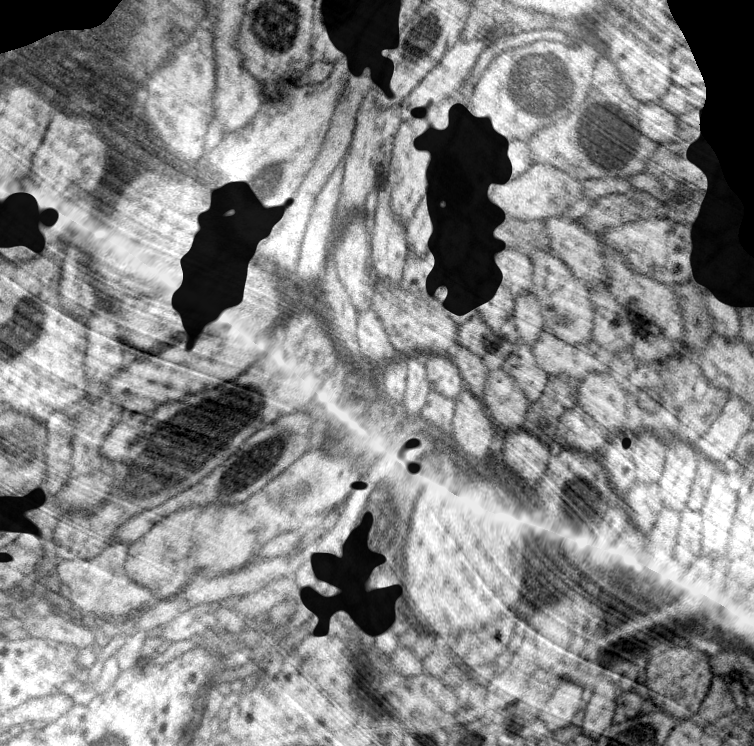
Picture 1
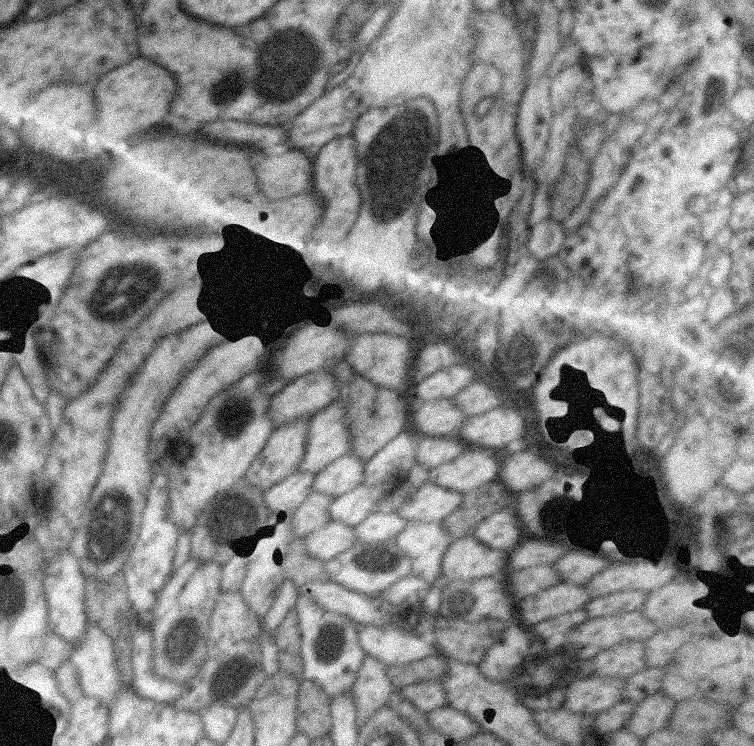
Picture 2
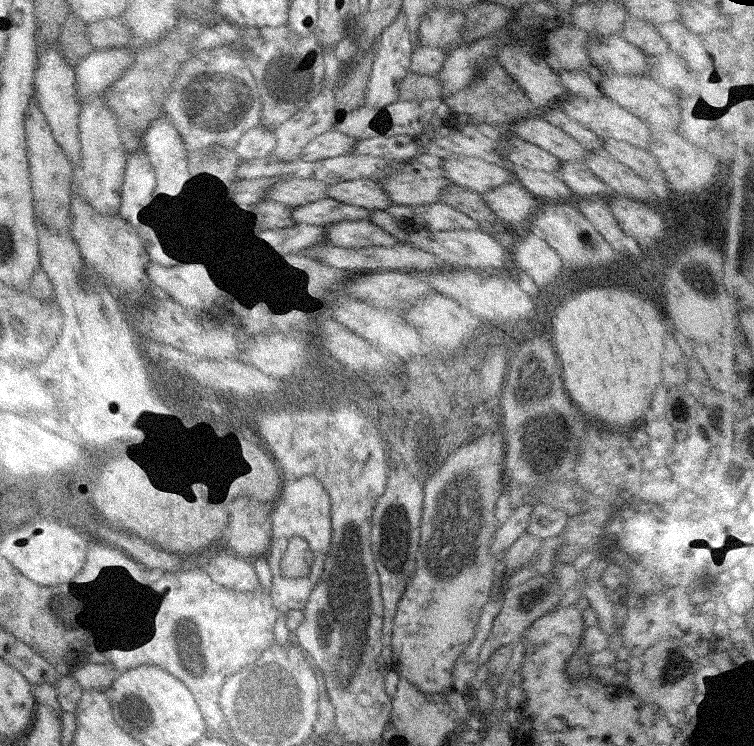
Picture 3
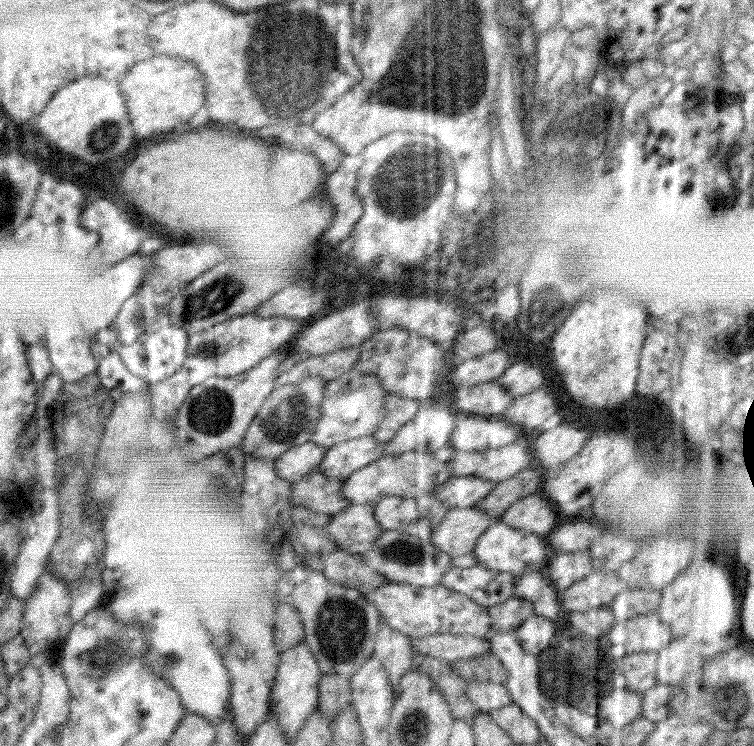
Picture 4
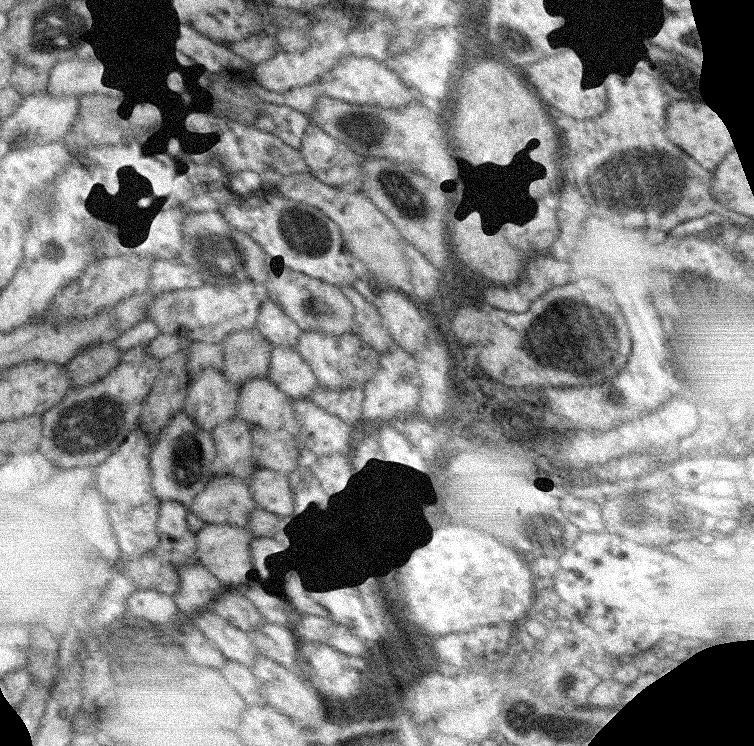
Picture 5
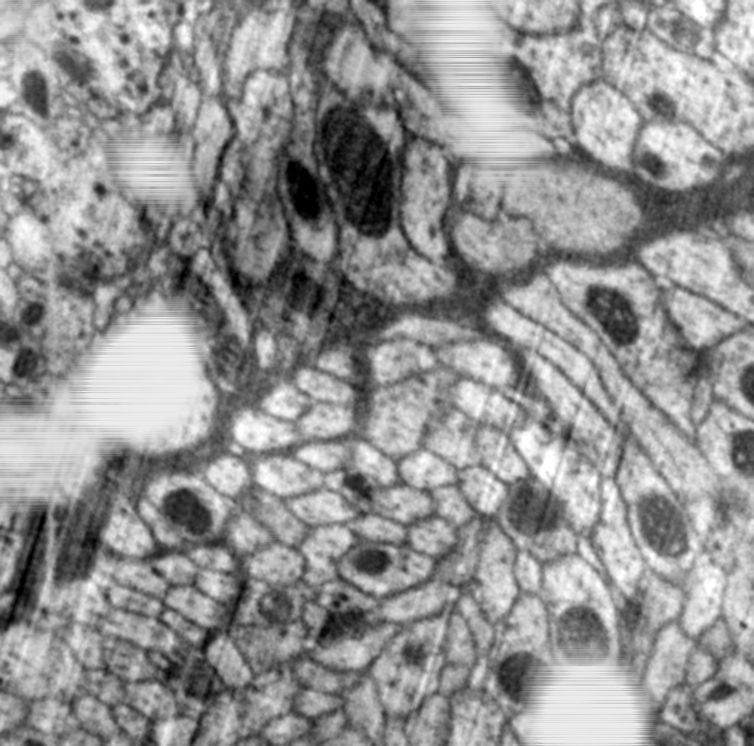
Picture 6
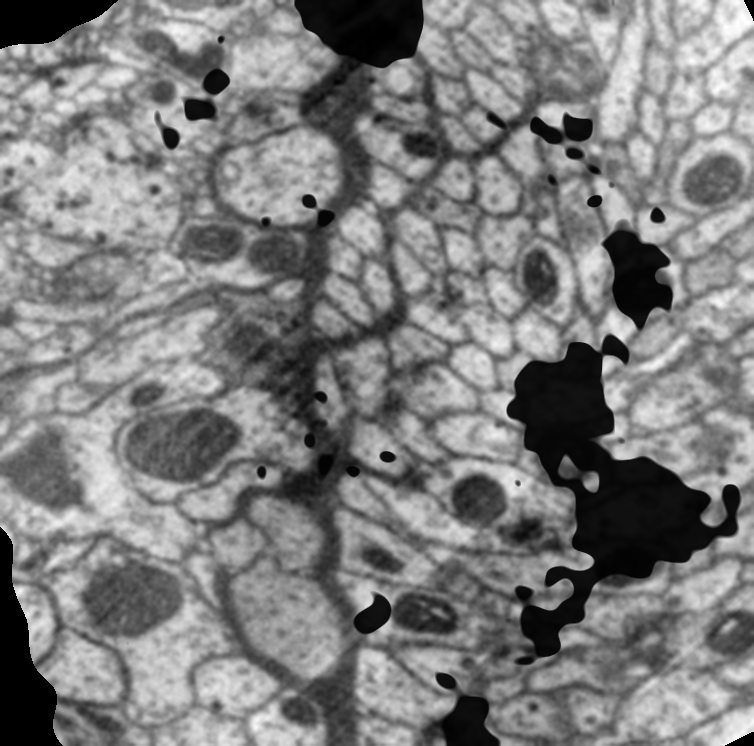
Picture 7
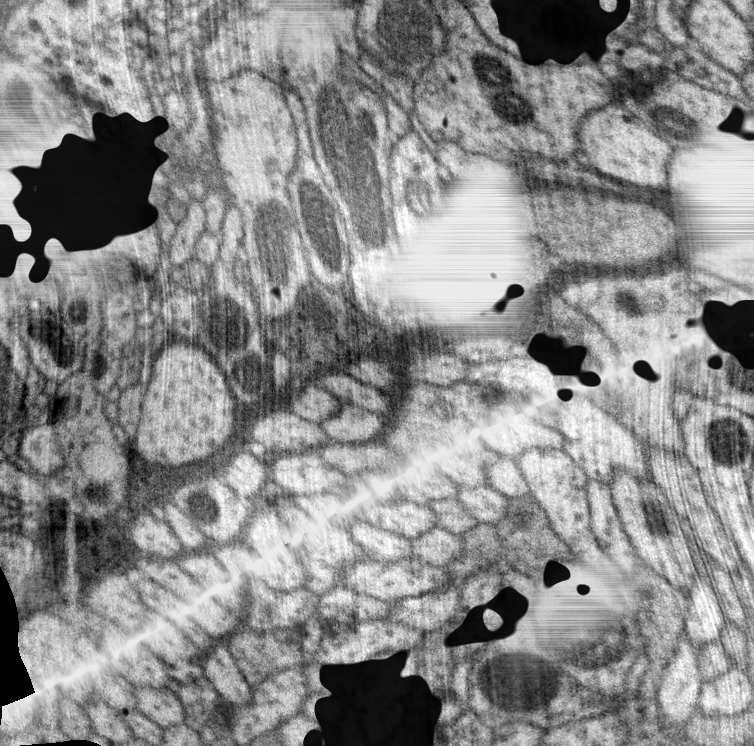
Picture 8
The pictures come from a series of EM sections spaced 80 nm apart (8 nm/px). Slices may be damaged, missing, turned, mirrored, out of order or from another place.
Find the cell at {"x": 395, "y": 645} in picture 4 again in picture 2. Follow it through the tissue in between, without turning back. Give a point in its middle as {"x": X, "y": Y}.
{"x": 372, "y": 688}

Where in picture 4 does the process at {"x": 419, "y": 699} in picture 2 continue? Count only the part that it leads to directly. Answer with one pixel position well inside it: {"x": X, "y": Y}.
{"x": 484, "y": 696}

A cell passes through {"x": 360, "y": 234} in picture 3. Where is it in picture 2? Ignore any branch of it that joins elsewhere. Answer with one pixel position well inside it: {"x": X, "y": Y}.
{"x": 400, "y": 456}

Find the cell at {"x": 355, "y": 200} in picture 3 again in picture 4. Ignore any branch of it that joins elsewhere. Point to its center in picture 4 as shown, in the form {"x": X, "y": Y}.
{"x": 416, "y": 517}

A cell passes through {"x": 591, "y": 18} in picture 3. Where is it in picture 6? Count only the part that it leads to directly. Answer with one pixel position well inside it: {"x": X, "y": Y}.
{"x": 169, "y": 734}

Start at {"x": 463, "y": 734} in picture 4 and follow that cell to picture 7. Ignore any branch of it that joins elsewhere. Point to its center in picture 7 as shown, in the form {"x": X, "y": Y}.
{"x": 712, "y": 118}

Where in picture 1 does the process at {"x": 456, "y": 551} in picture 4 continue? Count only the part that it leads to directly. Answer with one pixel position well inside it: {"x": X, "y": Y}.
{"x": 559, "y": 358}

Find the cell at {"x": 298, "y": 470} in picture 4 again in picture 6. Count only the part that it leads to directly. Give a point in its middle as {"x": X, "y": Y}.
{"x": 484, "y": 492}

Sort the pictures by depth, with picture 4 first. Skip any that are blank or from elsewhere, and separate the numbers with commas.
4, 5, 7, 2, 6, 1, 8, 3

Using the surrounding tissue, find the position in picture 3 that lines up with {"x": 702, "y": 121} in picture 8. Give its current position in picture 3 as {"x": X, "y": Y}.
{"x": 41, "y": 615}

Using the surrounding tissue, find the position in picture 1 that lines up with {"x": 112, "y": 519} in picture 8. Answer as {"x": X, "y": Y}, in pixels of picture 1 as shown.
{"x": 604, "y": 590}

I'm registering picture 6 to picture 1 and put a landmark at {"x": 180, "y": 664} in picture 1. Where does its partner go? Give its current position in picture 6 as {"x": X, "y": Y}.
{"x": 149, "y": 92}

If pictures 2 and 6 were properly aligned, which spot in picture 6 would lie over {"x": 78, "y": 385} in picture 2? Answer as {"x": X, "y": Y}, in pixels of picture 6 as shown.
{"x": 664, "y": 400}

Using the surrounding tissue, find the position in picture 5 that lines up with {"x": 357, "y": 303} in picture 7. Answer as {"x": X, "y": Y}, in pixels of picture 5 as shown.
{"x": 387, "y": 441}

